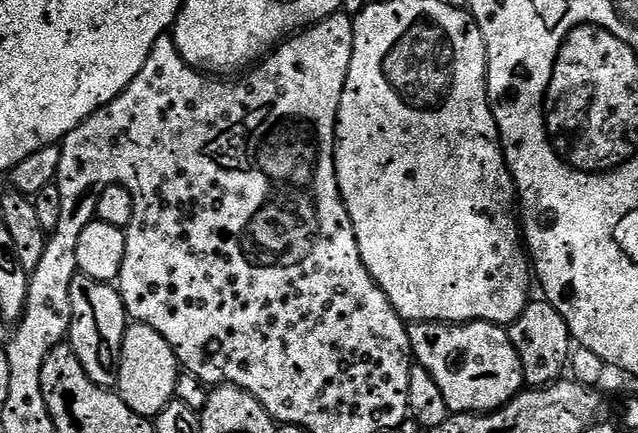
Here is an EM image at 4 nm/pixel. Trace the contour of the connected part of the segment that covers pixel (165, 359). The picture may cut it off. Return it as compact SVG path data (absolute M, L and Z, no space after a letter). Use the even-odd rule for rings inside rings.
M133 322L124 335L119 364L118 394L134 413L155 417L176 399L176 382L180 380L182 368L162 333L150 329L145 323Z

